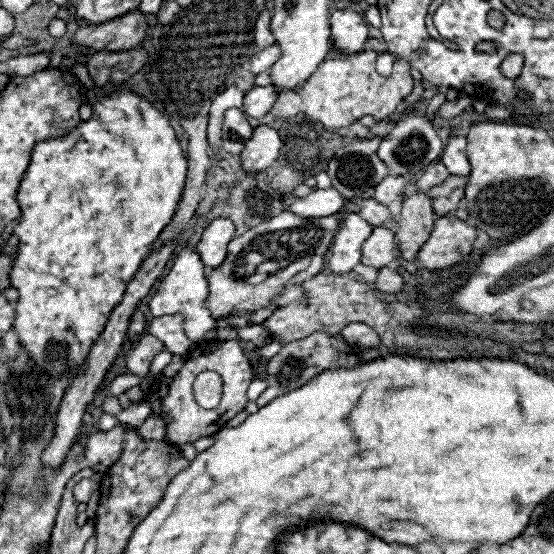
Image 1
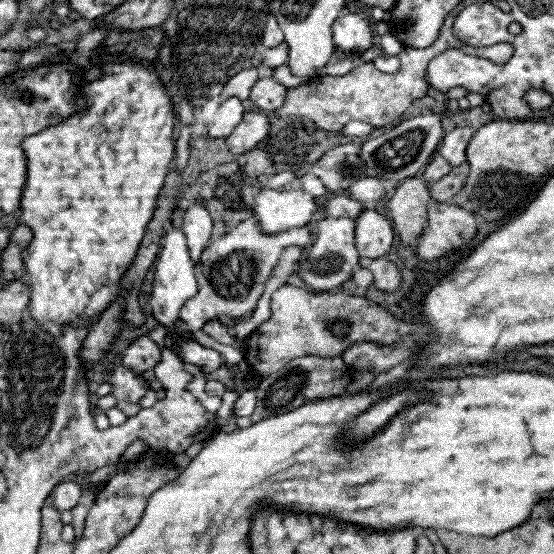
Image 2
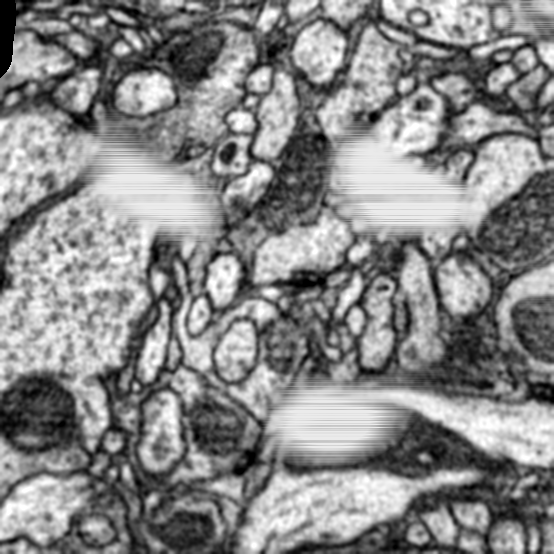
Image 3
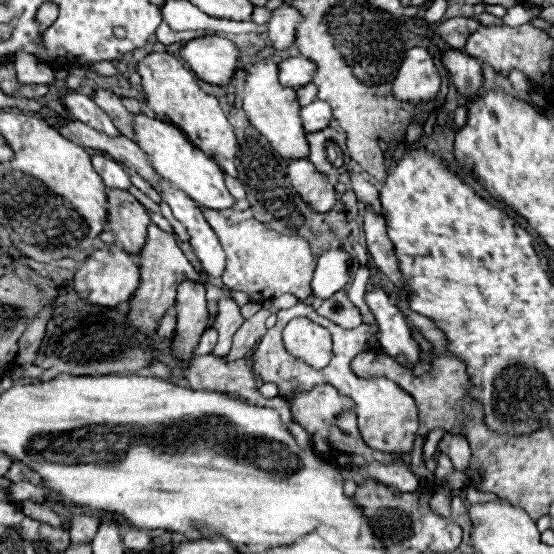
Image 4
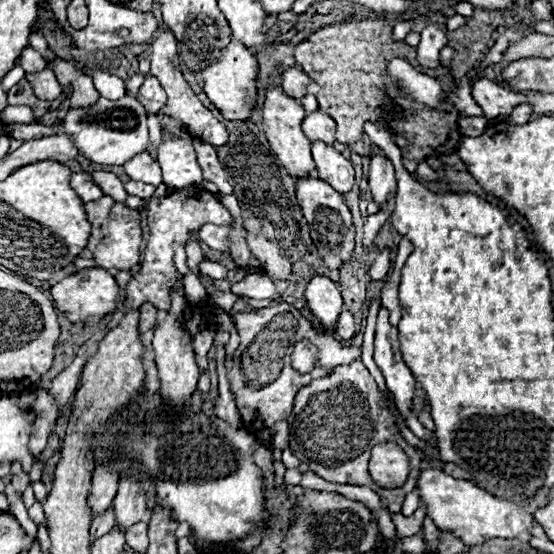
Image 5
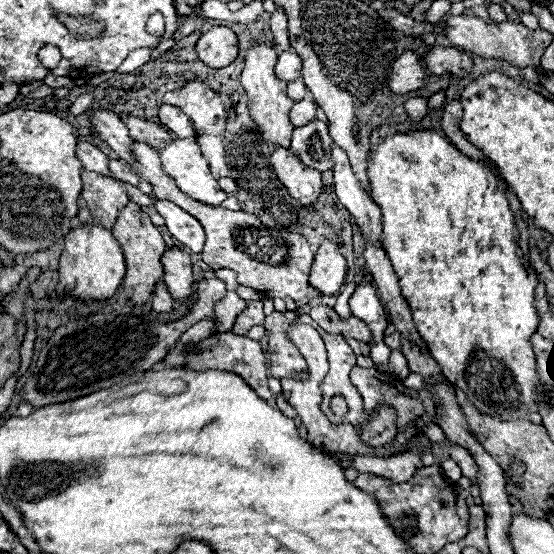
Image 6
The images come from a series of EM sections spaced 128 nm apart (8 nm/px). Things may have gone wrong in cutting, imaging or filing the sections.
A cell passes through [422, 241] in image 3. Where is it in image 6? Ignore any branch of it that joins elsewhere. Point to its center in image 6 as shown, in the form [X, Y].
[104, 195]

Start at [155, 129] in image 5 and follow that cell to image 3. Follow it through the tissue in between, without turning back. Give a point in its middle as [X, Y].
[405, 83]

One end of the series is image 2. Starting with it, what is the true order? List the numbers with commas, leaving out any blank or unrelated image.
2, 1, 6, 4, 3, 5

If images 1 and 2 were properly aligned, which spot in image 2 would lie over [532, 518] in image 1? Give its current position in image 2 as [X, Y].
[524, 503]

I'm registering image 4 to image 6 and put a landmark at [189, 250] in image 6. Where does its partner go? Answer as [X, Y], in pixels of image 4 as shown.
[208, 265]

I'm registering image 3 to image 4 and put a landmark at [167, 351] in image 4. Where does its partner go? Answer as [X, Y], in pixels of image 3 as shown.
[392, 341]

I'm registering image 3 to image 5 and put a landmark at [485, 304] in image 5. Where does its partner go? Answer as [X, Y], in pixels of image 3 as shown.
[66, 296]

